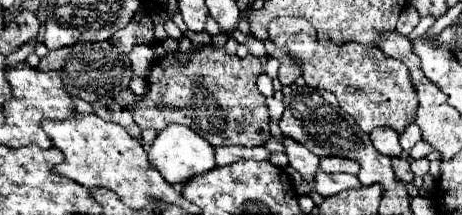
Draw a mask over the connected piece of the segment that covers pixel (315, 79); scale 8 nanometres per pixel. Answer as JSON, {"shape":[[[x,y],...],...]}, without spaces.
{"shape":[[[278,17],[272,19],[268,25],[270,39],[282,47],[288,49],[288,55],[296,55],[302,61],[302,75],[310,87],[316,89],[328,89],[338,97],[338,105],[356,119],[358,127],[364,133],[370,133],[376,127],[392,127],[398,133],[402,133],[408,125],[416,119],[416,89],[412,89],[412,77],[408,77],[408,69],[404,69],[404,63],[388,57],[378,47],[366,47],[360,43],[344,43],[344,45],[320,45],[317,41],[315,29],[300,17]]]}

